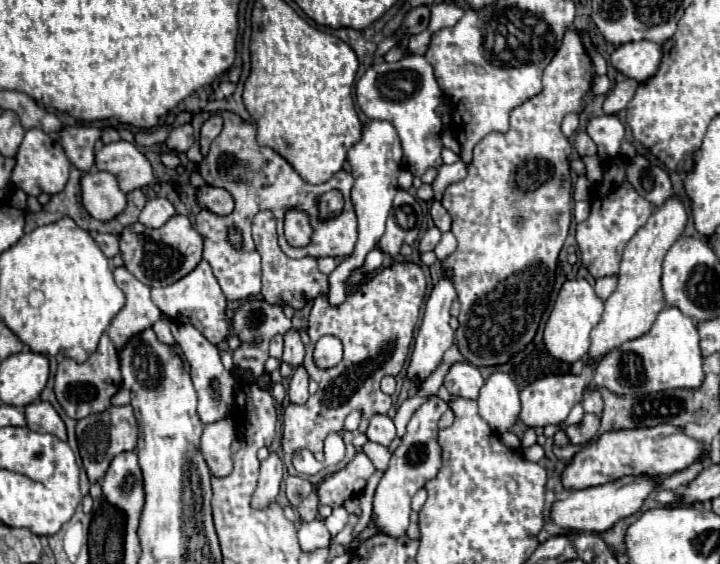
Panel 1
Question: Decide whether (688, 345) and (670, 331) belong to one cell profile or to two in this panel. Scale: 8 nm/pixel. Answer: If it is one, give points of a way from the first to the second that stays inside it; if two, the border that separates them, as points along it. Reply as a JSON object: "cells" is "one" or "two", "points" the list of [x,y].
{"cells":"one","points":[[678,341]]}

